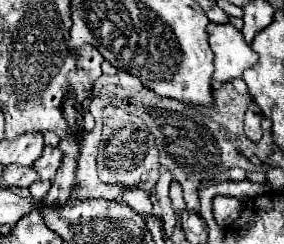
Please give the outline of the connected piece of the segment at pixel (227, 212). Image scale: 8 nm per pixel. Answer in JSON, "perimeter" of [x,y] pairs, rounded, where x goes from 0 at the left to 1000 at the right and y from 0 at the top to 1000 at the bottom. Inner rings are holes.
{"perimeter":[[[754,803],[746,836],[754,836],[746,869],[754,869],[761,918],[775,934],[803,934],[838,893],[838,877],[852,861],[852,828],[817,803]]]}

